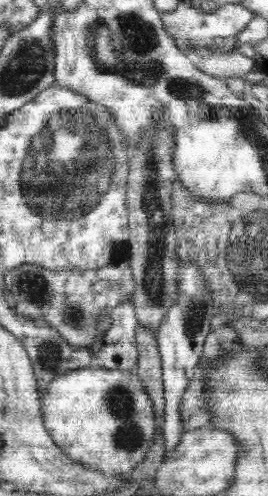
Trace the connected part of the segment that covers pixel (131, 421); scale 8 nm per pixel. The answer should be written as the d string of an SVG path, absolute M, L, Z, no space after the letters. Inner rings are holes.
M98 366L78 368L56 376L48 386L47 396L42 398L45 428L56 443L71 459L92 471L100 471L110 477L122 477L135 471L150 450L159 424L155 409L142 379L132 372L107 369Z

